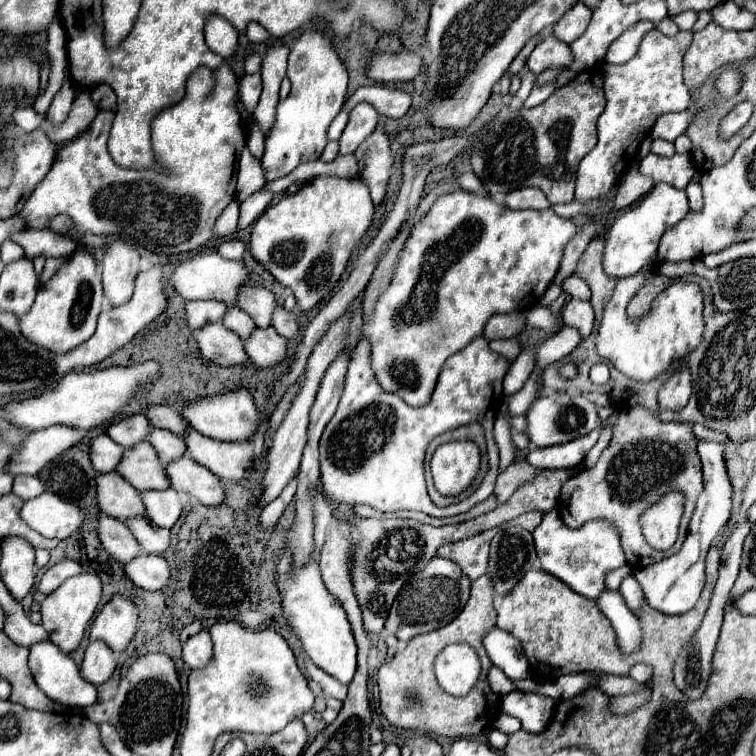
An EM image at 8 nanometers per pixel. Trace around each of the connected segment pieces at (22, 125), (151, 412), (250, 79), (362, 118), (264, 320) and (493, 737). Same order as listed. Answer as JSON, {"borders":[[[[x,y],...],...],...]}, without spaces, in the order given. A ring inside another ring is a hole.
{"borders":[[[[20,108],[20,110],[14,110],[14,124],[22,130],[22,132],[34,132],[40,122],[42,122],[44,116],[36,114],[32,108]]],[[[152,404],[146,408],[144,416],[150,420],[150,424],[154,428],[166,428],[178,436],[184,434],[184,428],[188,426],[184,422],[182,416],[178,416],[178,410],[172,408],[172,406],[166,406],[166,404]]],[[[246,74],[240,82],[240,98],[242,98],[242,104],[246,106],[246,110],[252,114],[256,104],[258,104],[258,98],[260,98],[260,92],[262,92],[262,80],[260,80],[260,74]]],[[[358,104],[352,112],[350,112],[350,120],[340,136],[340,154],[352,154],[360,142],[370,136],[370,132],[374,132],[378,124],[378,112],[374,110],[372,104]]],[[[244,284],[240,292],[236,294],[236,306],[242,308],[250,318],[256,322],[256,326],[266,328],[270,326],[270,316],[276,306],[274,294],[258,284]]],[[[492,728],[492,730],[488,732],[488,742],[490,742],[494,748],[502,750],[502,748],[506,746],[506,742],[508,742],[508,736],[506,736],[504,732],[500,732],[498,728]]]]}

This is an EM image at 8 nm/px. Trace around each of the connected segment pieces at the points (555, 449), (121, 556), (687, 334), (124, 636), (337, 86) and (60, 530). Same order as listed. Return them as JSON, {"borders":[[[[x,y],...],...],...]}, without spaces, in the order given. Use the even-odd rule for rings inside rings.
{"borders":[[[[596,426],[588,436],[576,438],[568,444],[558,444],[558,446],[548,446],[548,448],[532,448],[526,456],[526,460],[534,468],[574,468],[578,466],[588,450],[598,442],[602,432],[602,426]]],[[[106,514],[98,516],[98,538],[102,542],[102,548],[118,562],[128,562],[134,556],[140,554],[140,546],[136,544],[136,538],[128,532],[126,524],[110,518]]],[[[644,266],[640,272],[616,282],[614,294],[604,308],[598,327],[596,348],[602,358],[610,360],[622,374],[634,380],[648,382],[654,376],[666,372],[674,360],[684,358],[702,342],[702,292],[694,283],[677,281],[660,293],[648,312],[638,321],[626,316],[630,298],[644,286],[644,276],[652,266]]],[[[114,596],[94,618],[90,626],[90,640],[104,640],[116,654],[120,654],[136,634],[136,628],[136,606],[124,596]]],[[[306,30],[294,40],[288,60],[288,78],[292,90],[286,100],[278,102],[276,122],[264,142],[262,164],[268,182],[290,174],[302,162],[320,158],[326,146],[326,130],[346,100],[348,72],[322,30]]],[[[44,492],[28,502],[20,510],[20,518],[46,538],[68,538],[76,532],[84,520],[80,508],[60,500],[60,496]]]]}

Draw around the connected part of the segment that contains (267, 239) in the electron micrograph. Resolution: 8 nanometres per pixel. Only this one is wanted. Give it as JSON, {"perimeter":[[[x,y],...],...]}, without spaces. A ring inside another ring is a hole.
{"perimeter":[[[316,176],[308,180],[294,196],[282,198],[270,206],[254,224],[250,238],[250,254],[260,262],[282,286],[290,288],[302,312],[314,308],[324,296],[328,296],[340,280],[352,250],[362,242],[366,230],[372,224],[374,204],[368,186],[362,178],[338,178],[338,176]]]}

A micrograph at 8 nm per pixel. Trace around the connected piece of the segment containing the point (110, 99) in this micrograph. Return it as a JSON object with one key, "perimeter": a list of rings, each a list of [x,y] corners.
{"perimeter":[[[108,84],[96,86],[90,94],[92,94],[94,104],[96,104],[100,110],[106,110],[106,108],[116,110],[116,94],[114,94],[114,90],[112,90]]]}

